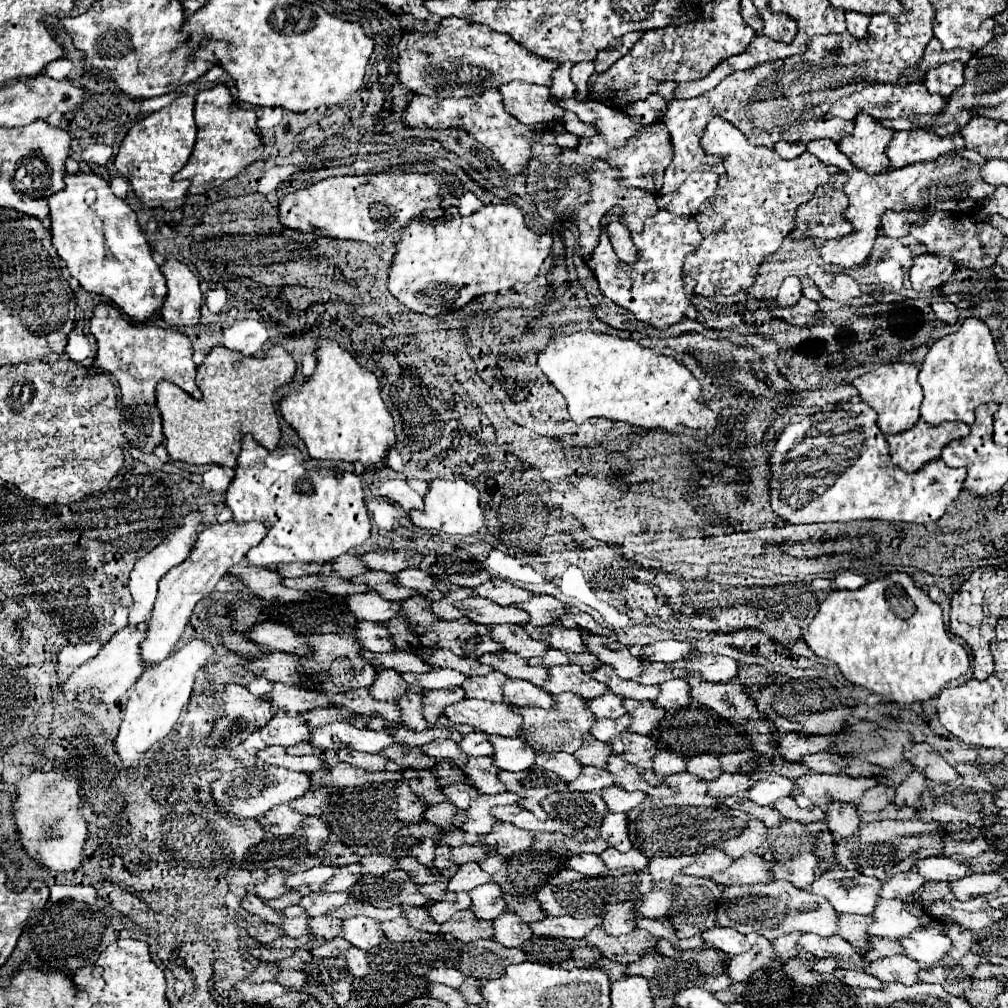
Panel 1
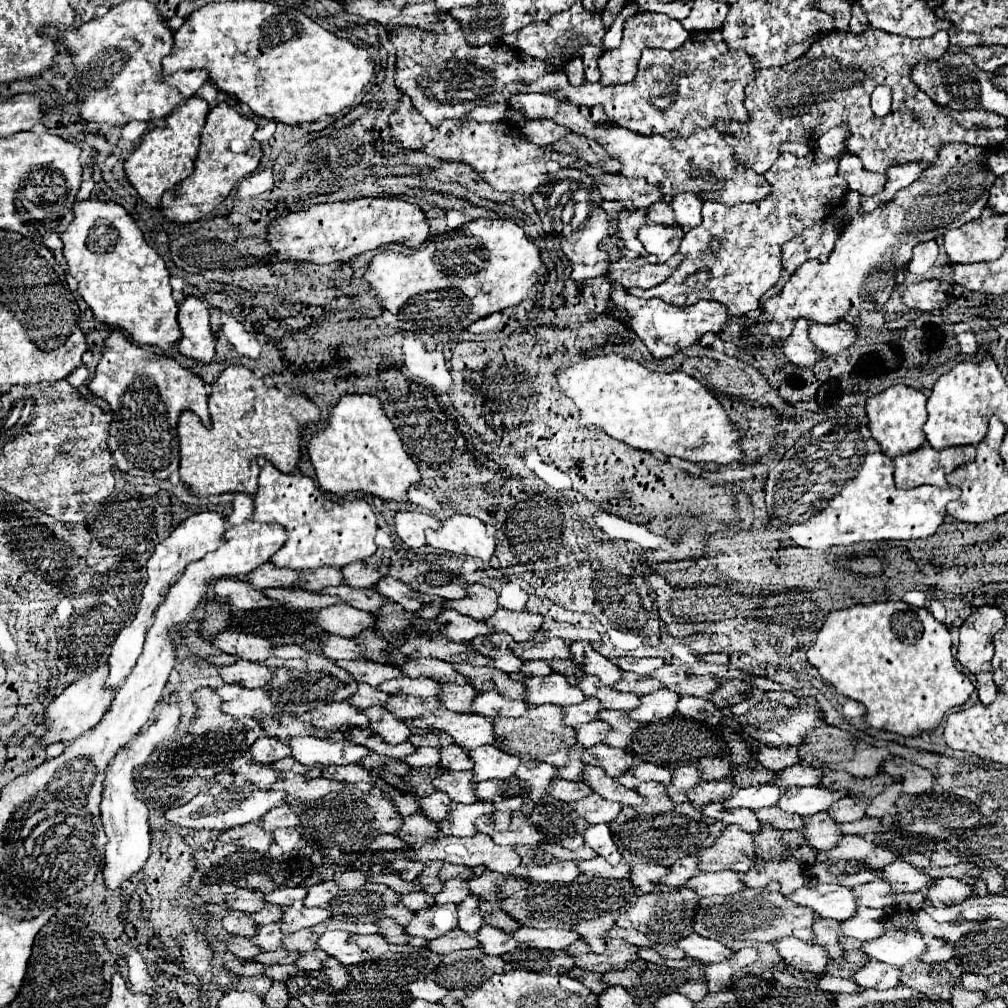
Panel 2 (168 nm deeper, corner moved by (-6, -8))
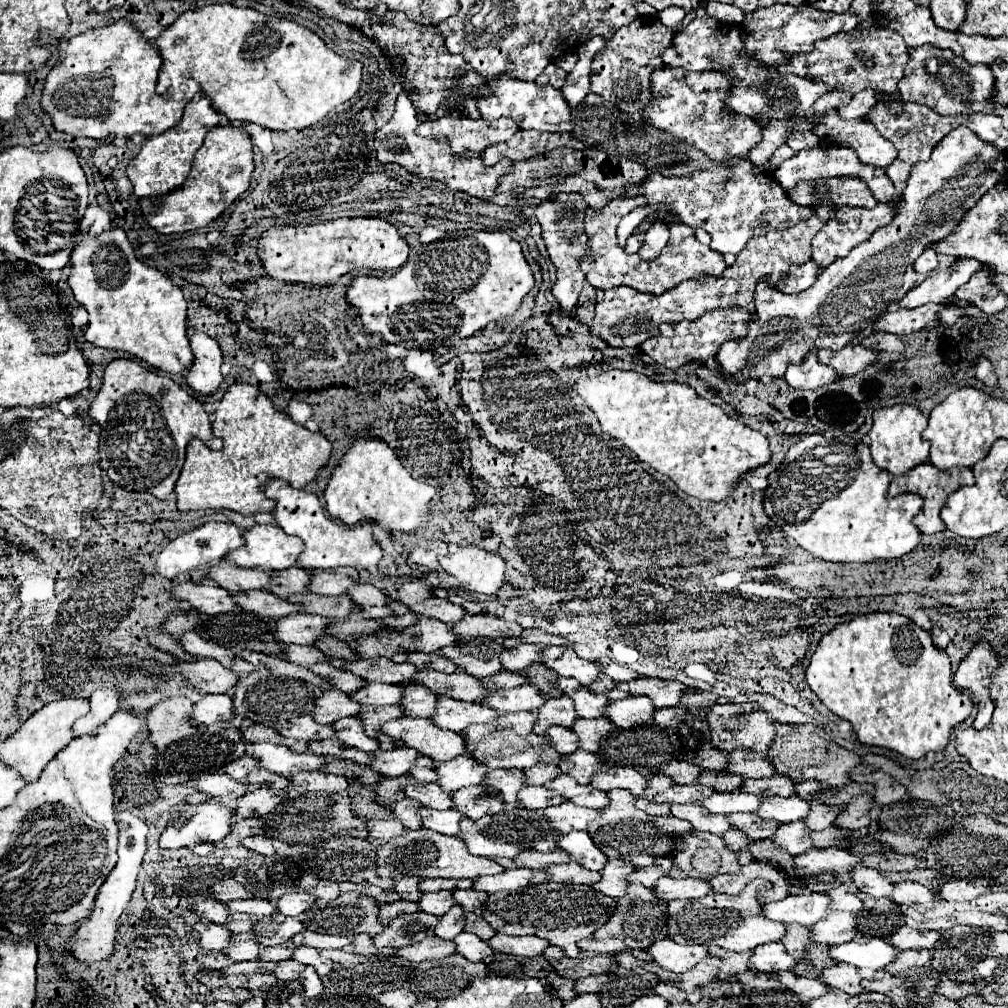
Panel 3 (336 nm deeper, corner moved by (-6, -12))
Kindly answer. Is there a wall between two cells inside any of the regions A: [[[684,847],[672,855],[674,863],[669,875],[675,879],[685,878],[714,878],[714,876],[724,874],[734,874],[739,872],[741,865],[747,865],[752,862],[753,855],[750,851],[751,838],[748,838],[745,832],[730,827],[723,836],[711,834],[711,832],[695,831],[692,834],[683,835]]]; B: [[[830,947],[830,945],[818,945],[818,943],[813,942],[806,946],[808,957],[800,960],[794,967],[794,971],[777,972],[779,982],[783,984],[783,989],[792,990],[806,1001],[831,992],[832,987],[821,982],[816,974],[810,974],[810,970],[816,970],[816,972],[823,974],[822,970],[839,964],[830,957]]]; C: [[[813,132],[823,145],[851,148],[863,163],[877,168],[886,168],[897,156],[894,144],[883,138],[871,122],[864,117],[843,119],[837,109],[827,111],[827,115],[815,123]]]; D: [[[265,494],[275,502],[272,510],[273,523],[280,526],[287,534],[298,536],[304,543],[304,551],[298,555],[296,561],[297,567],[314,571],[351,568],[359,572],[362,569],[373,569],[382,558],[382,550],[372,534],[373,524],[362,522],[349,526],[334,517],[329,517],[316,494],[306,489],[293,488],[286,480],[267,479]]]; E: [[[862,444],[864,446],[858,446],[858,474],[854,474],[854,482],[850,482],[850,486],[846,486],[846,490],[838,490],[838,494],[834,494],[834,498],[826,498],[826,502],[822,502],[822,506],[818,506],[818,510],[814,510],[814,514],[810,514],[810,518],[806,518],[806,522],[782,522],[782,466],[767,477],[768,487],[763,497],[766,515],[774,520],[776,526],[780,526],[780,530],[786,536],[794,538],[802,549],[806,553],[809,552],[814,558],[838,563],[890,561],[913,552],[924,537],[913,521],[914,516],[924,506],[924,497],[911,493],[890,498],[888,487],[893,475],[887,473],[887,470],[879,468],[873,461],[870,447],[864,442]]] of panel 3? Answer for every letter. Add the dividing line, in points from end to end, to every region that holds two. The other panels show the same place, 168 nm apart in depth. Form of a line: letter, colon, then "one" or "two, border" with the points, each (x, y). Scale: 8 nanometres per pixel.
A: two, border (722, 837), (722, 840), (734, 852), (741, 864)
B: two, border (794, 971), (798, 976), (816, 977), (818, 979)
C: one
D: one
E: one

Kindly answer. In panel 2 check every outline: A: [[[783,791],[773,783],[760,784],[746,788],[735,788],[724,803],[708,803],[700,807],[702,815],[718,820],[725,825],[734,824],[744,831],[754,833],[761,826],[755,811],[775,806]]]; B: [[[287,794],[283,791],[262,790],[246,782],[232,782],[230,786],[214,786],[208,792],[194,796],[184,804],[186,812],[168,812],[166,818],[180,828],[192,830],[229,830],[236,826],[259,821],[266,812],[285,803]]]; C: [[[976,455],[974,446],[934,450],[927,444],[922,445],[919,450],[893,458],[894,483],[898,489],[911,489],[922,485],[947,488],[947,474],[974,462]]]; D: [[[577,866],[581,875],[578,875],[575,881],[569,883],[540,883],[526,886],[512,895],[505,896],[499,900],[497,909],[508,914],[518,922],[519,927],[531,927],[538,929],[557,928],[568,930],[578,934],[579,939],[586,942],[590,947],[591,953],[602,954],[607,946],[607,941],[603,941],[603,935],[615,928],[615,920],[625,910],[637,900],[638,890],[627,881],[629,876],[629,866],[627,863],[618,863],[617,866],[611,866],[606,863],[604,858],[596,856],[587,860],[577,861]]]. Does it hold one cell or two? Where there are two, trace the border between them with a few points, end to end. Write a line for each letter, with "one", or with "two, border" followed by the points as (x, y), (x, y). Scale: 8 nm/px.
A: two, border (722, 805), (746, 807), (754, 811)
B: one
C: one
D: two, border (581, 875), (591, 874), (606, 878), (626, 879)

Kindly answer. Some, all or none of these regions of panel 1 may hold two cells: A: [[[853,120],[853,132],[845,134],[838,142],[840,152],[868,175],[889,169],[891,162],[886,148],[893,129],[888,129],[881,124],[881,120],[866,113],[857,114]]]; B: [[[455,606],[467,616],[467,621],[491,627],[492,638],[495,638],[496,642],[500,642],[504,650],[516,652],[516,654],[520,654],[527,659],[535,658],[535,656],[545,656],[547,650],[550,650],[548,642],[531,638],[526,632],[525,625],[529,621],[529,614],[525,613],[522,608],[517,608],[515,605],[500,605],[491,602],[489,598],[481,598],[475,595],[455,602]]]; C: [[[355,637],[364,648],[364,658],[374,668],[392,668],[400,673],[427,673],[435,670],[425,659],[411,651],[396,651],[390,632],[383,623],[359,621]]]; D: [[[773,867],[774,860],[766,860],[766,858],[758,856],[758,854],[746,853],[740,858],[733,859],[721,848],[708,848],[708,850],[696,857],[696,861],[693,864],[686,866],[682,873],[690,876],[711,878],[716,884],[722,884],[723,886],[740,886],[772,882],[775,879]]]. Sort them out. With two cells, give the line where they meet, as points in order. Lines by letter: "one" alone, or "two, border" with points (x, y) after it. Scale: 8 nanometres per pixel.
A: one
B: two, border (524, 625), (519, 623), (495, 623), (490, 626)
C: two, border (364, 651), (366, 649), (377, 652), (395, 651)
D: two, border (734, 859), (731, 864), (710, 877)

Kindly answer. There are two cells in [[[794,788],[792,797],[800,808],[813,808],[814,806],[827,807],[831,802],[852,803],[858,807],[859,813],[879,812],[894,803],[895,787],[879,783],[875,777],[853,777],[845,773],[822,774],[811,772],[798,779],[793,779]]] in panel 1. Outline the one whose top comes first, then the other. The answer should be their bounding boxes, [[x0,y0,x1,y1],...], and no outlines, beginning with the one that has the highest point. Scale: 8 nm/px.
[[792,772,878,808],[855,783,895,813]]

